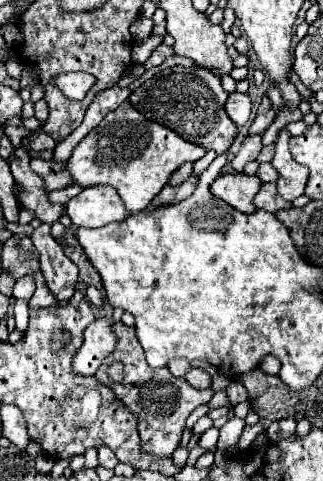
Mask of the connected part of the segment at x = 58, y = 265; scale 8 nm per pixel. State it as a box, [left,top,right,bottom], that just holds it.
[30,224,78,302]

